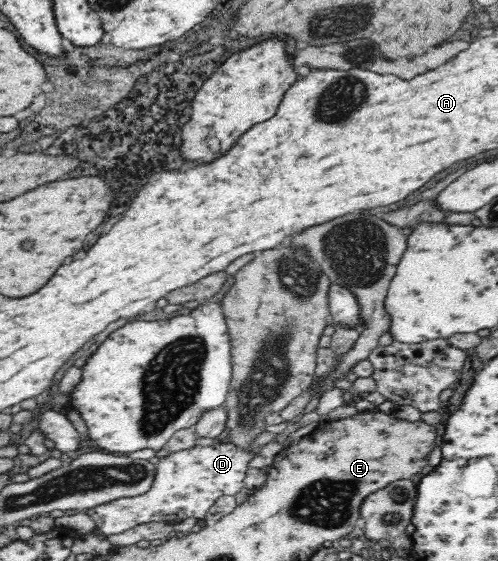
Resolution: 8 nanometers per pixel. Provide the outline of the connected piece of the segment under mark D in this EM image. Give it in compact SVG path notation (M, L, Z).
M229 442L225 444L194 445L190 449L170 452L155 464L152 485L146 493L136 497L122 497L110 503L95 505L85 509L101 533L107 536L125 532L141 523L178 523L188 517L204 519L210 507L222 495L234 496L244 487L244 476L248 463L260 455L261 448L240 448Z

